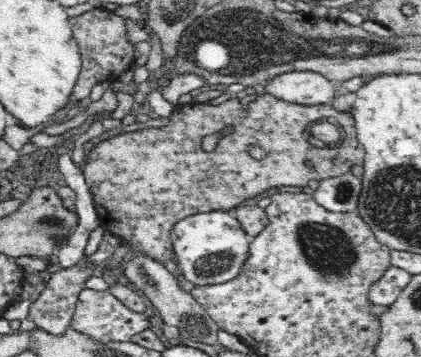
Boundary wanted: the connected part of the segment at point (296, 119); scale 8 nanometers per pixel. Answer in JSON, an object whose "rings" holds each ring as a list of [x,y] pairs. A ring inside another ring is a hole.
{"rings":[[[272,95],[258,96],[253,102],[249,102],[249,106],[245,108],[243,104],[239,104],[239,99],[229,100],[228,102],[223,102],[223,104],[217,104],[217,106],[211,106],[208,104],[195,104],[191,103],[187,106],[176,105],[175,110],[170,116],[169,122],[167,125],[162,128],[152,128],[144,129],[142,131],[136,131],[132,133],[125,133],[124,135],[118,135],[116,137],[111,137],[110,139],[103,139],[102,143],[98,144],[87,157],[85,167],[83,169],[83,174],[87,184],[89,185],[89,190],[94,194],[93,201],[95,201],[95,207],[97,207],[99,215],[99,224],[105,230],[110,230],[110,232],[117,236],[121,237],[123,240],[130,242],[130,244],[135,245],[135,249],[143,251],[143,254],[151,256],[152,259],[158,260],[159,262],[167,262],[167,260],[173,259],[173,245],[170,240],[170,235],[172,228],[175,226],[176,222],[186,219],[187,216],[196,215],[200,212],[211,212],[214,210],[220,211],[230,211],[233,212],[238,204],[241,204],[247,198],[253,198],[258,194],[263,194],[271,188],[277,188],[280,186],[297,186],[304,187],[307,186],[309,180],[327,180],[335,176],[343,176],[351,172],[351,168],[355,168],[355,165],[361,166],[364,162],[364,146],[358,141],[356,137],[356,130],[354,125],[354,120],[351,112],[341,112],[334,108],[334,104],[329,102],[327,104],[295,104],[291,102],[286,102]],[[311,120],[323,120],[325,122],[331,122],[339,128],[341,131],[341,136],[338,142],[336,143],[323,143],[318,139],[315,140],[303,140],[301,132],[307,128],[307,124]],[[220,132],[223,137],[219,140],[219,143],[215,146],[213,150],[207,152],[201,147],[201,139],[204,136],[209,136],[209,134],[217,134]],[[249,144],[257,144],[265,150],[266,157],[265,160],[256,160],[247,155],[245,149]],[[306,160],[311,160],[314,163],[314,169],[307,169],[303,163]]]}

